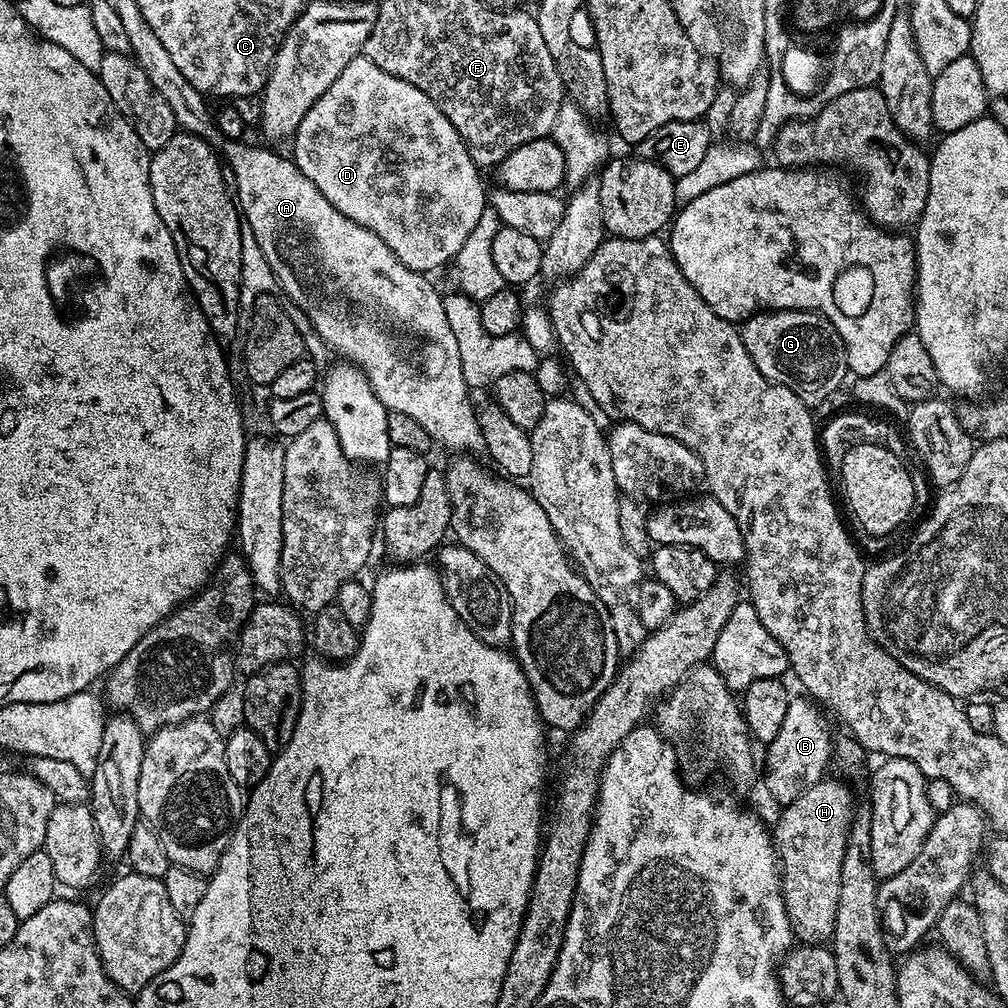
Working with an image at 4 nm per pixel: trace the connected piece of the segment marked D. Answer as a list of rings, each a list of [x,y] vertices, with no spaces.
[[[363,54],[354,57],[346,70],[334,78],[334,86],[310,106],[296,127],[291,144],[291,159],[326,199],[346,218],[378,234],[396,257],[415,272],[432,274],[447,260],[455,261],[462,242],[470,238],[470,230],[478,226],[478,218],[484,213],[486,188],[484,192],[481,169],[470,158],[450,118],[418,86],[386,74]]]

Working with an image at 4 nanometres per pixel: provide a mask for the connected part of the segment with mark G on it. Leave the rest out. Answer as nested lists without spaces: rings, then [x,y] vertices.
[[[764,310],[743,321],[739,334],[750,358],[754,358],[754,366],[762,370],[764,377],[784,384],[806,402],[830,395],[836,383],[846,376],[838,330],[817,311]]]

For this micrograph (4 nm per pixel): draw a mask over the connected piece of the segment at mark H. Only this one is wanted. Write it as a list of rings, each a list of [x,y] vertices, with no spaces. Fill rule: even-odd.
[[[823,778],[800,794],[794,802],[783,805],[780,821],[774,824],[774,843],[780,862],[780,885],[784,895],[786,914],[792,923],[797,941],[805,945],[823,945],[833,939],[837,928],[839,883],[842,877],[842,858],[848,845],[848,831],[854,819],[852,792],[840,780]]]

